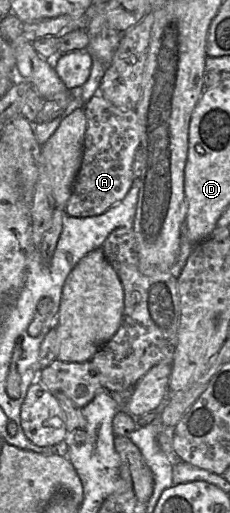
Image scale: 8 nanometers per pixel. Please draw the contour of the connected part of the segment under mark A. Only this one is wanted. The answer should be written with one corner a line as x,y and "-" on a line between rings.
100,93
83,106
87,128
81,167
72,187
65,211
72,217
92,217
120,202
134,183
133,161
140,145
140,125
135,110
121,109

